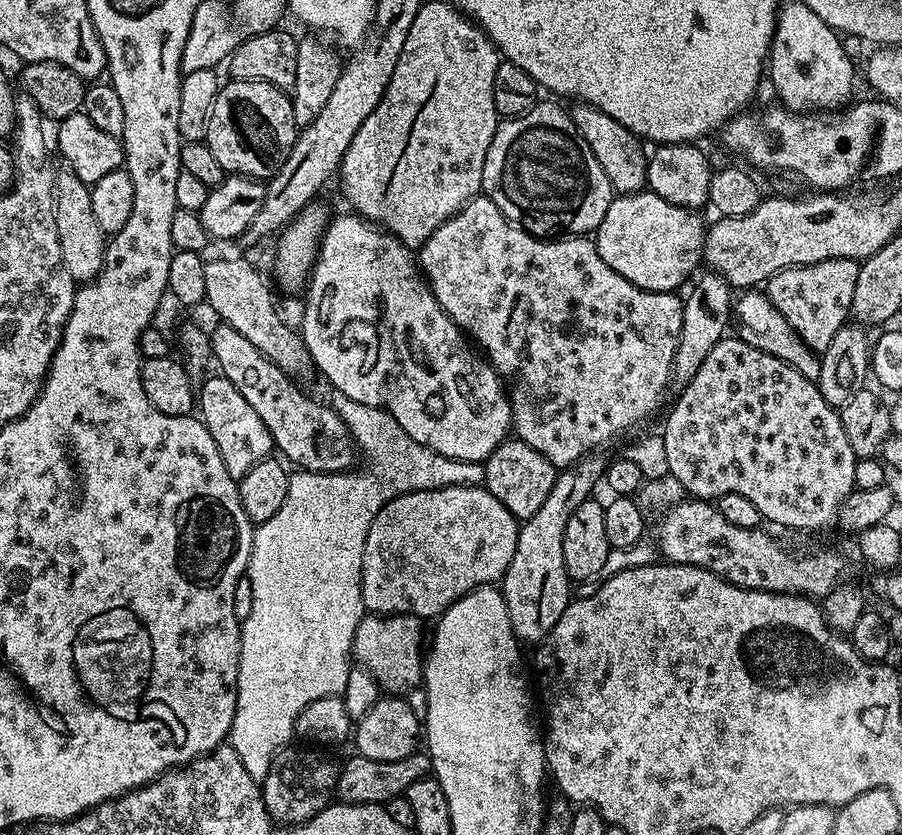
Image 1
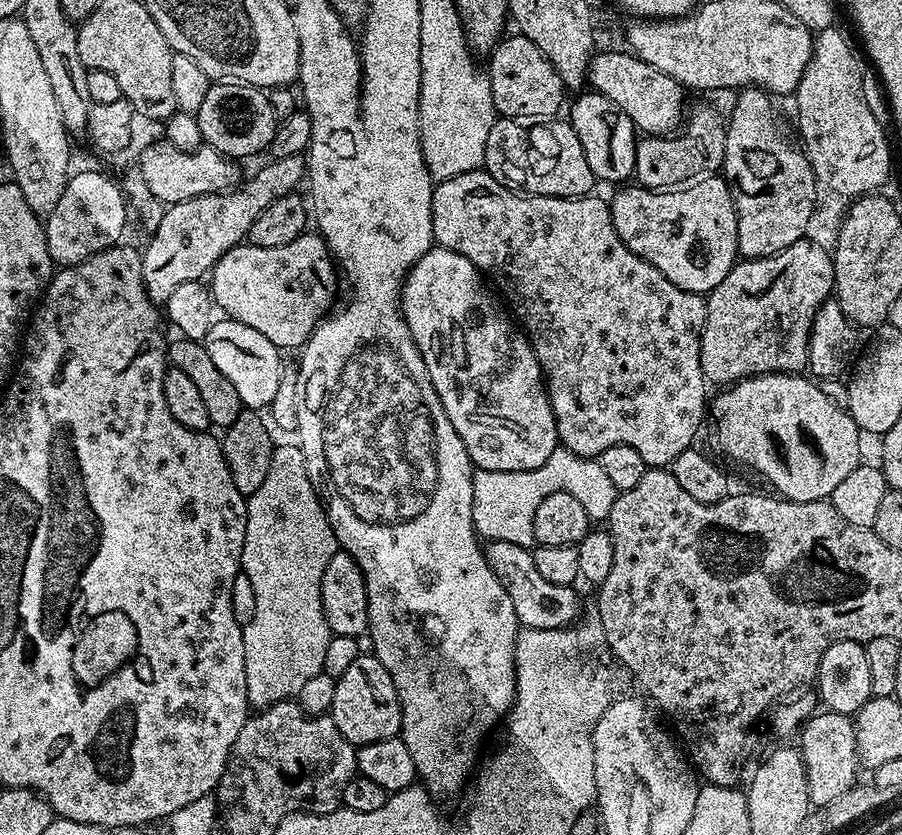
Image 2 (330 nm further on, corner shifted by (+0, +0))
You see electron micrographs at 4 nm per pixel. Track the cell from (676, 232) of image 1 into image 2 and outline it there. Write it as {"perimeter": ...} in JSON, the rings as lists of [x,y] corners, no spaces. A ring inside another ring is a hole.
{"perimeter":[[[723,175],[706,176],[675,190],[631,187],[610,200],[618,238],[638,258],[662,270],[674,286],[701,294],[712,292],[738,260],[736,207]]]}

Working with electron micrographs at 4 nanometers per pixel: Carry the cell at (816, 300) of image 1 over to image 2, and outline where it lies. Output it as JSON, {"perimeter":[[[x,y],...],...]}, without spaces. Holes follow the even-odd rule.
{"perimeter":[[[811,238],[794,242],[794,246],[786,246],[786,250],[782,250],[773,256],[763,256],[757,260],[741,259],[733,264],[730,274],[726,274],[726,278],[722,278],[722,282],[718,282],[718,286],[714,286],[714,290],[707,293],[706,296],[708,301],[706,326],[702,330],[702,338],[700,339],[700,365],[702,366],[702,374],[705,381],[709,385],[720,384],[719,386],[731,386],[738,380],[745,380],[748,376],[761,376],[767,372],[803,373],[808,368],[808,343],[810,342],[810,334],[812,333],[812,323],[820,307],[833,295],[835,286],[832,252],[829,249],[824,249],[820,244],[815,244]]]}

